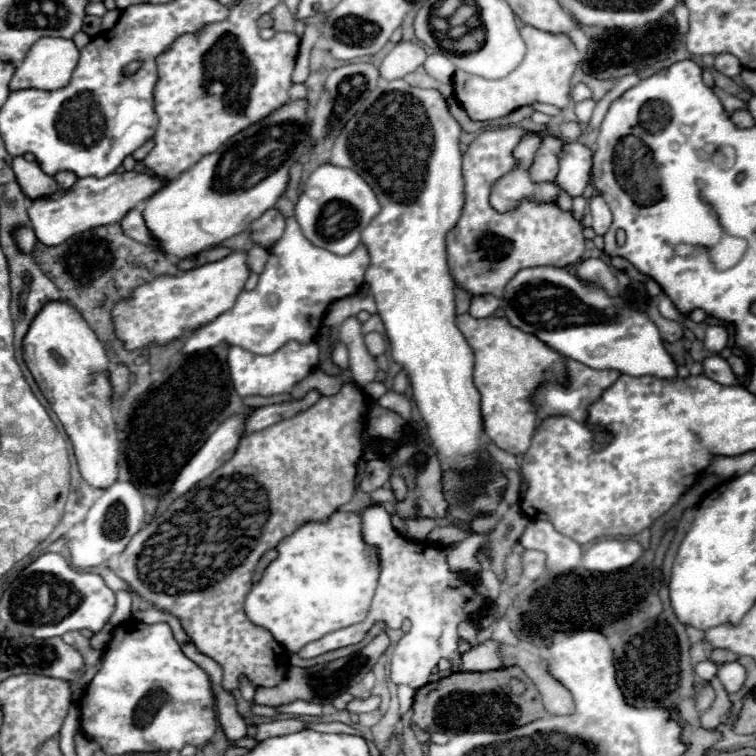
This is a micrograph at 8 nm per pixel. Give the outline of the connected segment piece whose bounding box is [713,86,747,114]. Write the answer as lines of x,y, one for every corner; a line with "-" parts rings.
715,86
715,88
713,88
713,92
715,92
715,94
717,94
717,98
721,100
721,104
725,106
727,114
733,114
737,108
745,108
745,106
747,106
747,104
745,104
741,98
727,94
727,92
725,92
725,90
721,90
719,86

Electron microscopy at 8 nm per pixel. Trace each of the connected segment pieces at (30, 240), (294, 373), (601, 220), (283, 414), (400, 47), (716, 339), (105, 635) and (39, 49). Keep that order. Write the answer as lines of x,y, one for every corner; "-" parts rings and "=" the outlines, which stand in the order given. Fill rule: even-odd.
19,228
15,232
15,240
17,240
19,250
23,250
23,252
31,252
33,246
35,246
35,242
37,242
37,238
35,238
35,234
33,234
31,228
=
291,340
289,344
281,346
277,352
273,352
269,356
257,356
257,354
253,356
245,348
231,346
227,360
229,360
231,380
233,380
233,386
239,396
243,396
243,398
245,396
273,396
273,394
291,392
291,388
297,382
301,382
311,370
317,368
319,346
315,340
311,340
309,344
297,344
295,340
=
599,194
589,200
589,212
591,212
591,220
593,220
591,228
595,230
595,234
603,236
611,226
611,210
=
309,392
303,400
293,400
289,404
273,404
273,406
263,406
263,408
257,408
255,412
249,414
249,420
245,420
245,432
243,436
247,434
253,434
253,432
259,432
279,420
285,420
285,418
291,418
295,416
297,412
309,408
311,404
315,404
317,400
321,398
319,392
=
399,42
381,62
381,76
385,80
397,80
403,78
411,72
415,72
427,58
427,52
423,46
413,44
413,42
=
709,326
705,332
705,348
711,354
719,354
725,348
727,338
729,338
729,334
727,334
725,326
=
107,622
107,624
103,626
103,630
97,632
97,634
91,638
91,646
97,648
97,650
103,650
103,648
107,646
107,642
111,640
111,632
113,632
113,624
=
41,38
31,46
25,60
17,64
17,72
11,80
11,90
17,92
17,90
25,90
25,88
39,88
39,90
65,88
65,84
69,84
69,80
71,80
73,68
77,66
77,60
79,60
79,50
75,48
73,40

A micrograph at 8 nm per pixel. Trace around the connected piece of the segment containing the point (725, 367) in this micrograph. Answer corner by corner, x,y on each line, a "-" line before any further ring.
707,356
703,360
703,376
709,376
713,382
731,386
737,384
737,378
731,370
731,366
721,356

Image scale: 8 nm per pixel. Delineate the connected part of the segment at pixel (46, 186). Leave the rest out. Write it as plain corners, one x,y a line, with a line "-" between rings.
17,156
13,160
13,172
17,176
17,182
21,184
21,190
29,200
39,200
41,196
51,196
57,192
57,184
51,176
41,172
37,162
29,162
23,156

